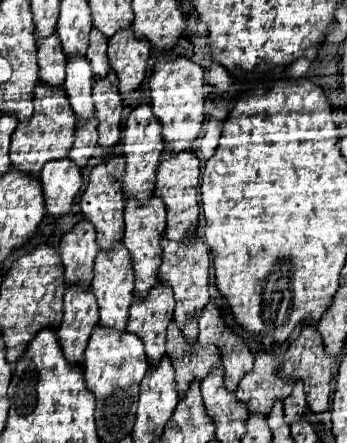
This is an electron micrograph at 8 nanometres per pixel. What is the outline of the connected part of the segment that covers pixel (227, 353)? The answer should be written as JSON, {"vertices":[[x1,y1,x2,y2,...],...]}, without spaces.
{"vertices":[[213,300,205,304,199,314,199,344,219,346,221,362,225,366,225,386,235,392,243,374,253,366,253,354,247,342,225,324,221,310]]}

